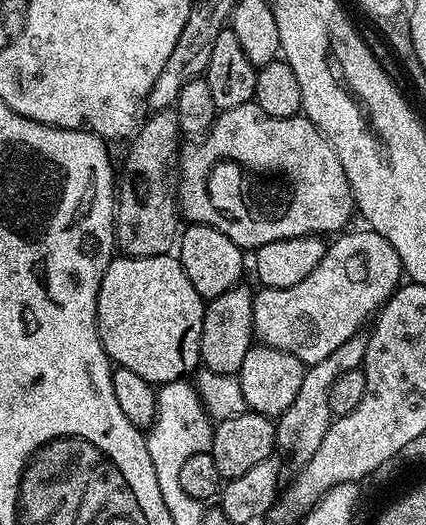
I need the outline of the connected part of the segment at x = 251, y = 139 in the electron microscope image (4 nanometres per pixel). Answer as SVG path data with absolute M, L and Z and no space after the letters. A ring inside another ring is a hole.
M253 102L227 108L219 111L209 132L195 144L198 145L191 152L183 151L180 156L176 199L181 215L185 219L187 216L190 224L207 224L228 234L228 238L232 238L232 242L236 242L240 249L253 250L268 242L297 236L327 234L326 232L338 234L349 225L346 223L349 222L350 215L355 215L354 195L344 174L344 166L340 166L340 158L336 158L336 149L322 137L321 130L311 120L306 119L305 115L272 118L264 114L264 110L260 110L260 106ZM225 160L238 164L242 172L259 172L262 175L258 180L259 186L262 187L258 192L258 213L230 213L224 201L214 200L213 194L210 193L210 171Z

